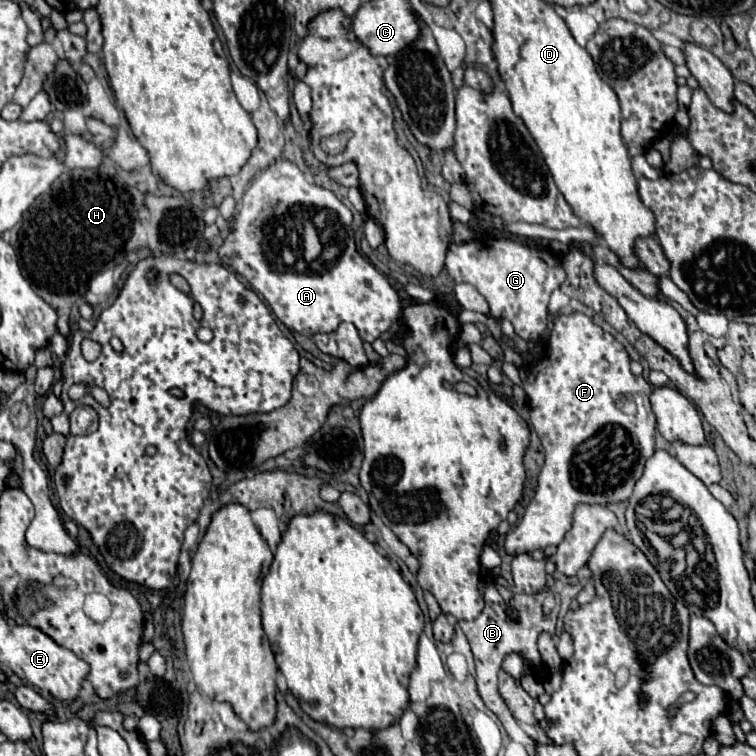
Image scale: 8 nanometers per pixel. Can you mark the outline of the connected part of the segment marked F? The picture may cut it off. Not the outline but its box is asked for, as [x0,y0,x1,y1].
[506,314,656,554]

